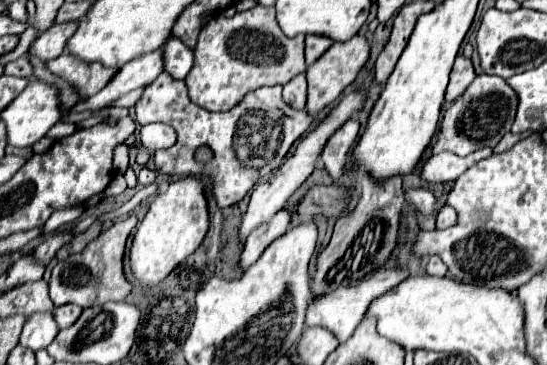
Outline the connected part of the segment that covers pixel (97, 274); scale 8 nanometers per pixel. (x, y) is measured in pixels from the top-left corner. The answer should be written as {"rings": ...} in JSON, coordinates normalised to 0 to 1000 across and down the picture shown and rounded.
{"rings":[[[238,589],[230,605],[216,605],[201,627],[186,633],[172,660],[161,666],[161,677],[150,693],[128,699],[124,710],[106,715],[91,759],[95,830],[102,841],[135,830],[150,847],[161,847],[172,836],[190,836],[197,825],[227,825],[245,792],[227,759],[227,677],[249,611],[252,611],[249,589]]]}

